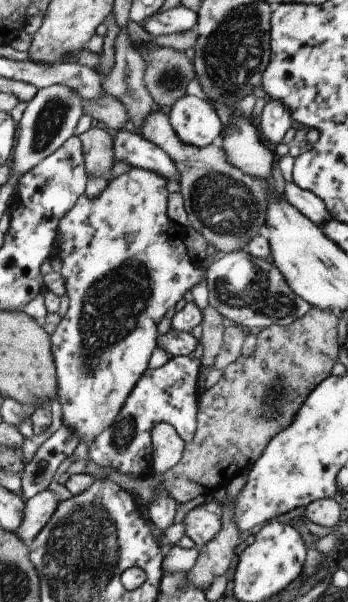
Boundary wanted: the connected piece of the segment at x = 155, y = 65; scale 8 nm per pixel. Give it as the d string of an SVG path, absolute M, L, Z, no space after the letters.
M172 49L142 53L147 62L146 84L156 104L172 107L188 94L188 84L197 80L190 55Z

